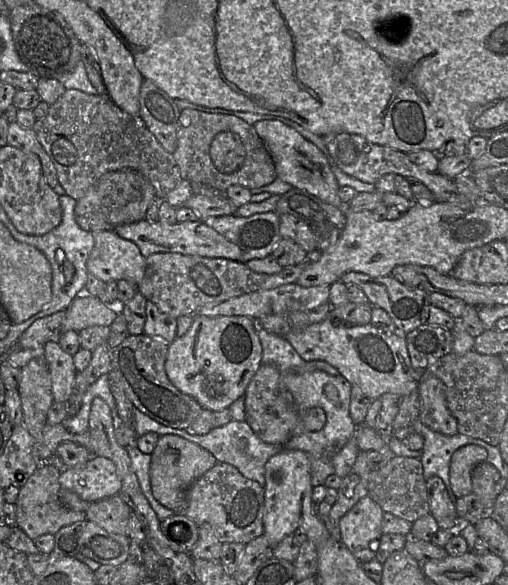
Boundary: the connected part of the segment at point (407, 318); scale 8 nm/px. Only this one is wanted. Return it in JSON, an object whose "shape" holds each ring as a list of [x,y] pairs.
{"shape":[[[347,272],[340,281],[360,287],[373,307],[387,312],[401,335],[422,325],[420,317],[426,292],[408,288],[390,275],[370,277],[360,272]]]}

